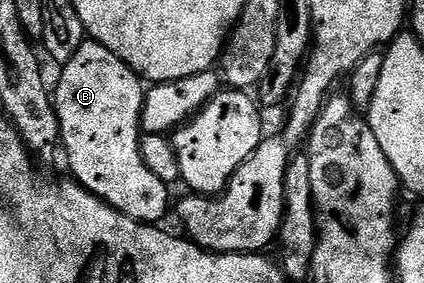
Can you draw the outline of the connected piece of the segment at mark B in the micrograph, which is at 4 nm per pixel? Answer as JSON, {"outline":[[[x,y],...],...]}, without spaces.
{"outline":[[[90,39],[84,40],[77,55],[62,69],[59,82],[53,85],[53,100],[59,116],[61,148],[66,164],[71,164],[70,176],[126,217],[144,223],[162,222],[172,190],[153,175],[141,157],[139,120],[145,85],[139,74],[109,47]]]}

